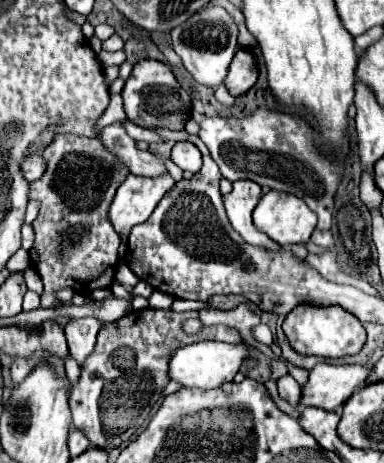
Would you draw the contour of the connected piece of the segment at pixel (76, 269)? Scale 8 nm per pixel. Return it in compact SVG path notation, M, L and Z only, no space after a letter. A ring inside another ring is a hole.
M59 134L53 144L41 152L41 158L45 160L47 168L39 180L29 182L29 200L39 202L39 214L31 224L35 232L33 248L37 250L35 270L43 280L41 308L55 310L59 308L57 292L63 288L71 288L81 294L89 294L97 288L111 288L115 280L113 276L117 270L117 248L121 244L121 238L117 236L109 220L109 206L117 186L125 180L129 170L121 166L121 162L111 152L105 152L97 138L85 138L77 134Z

